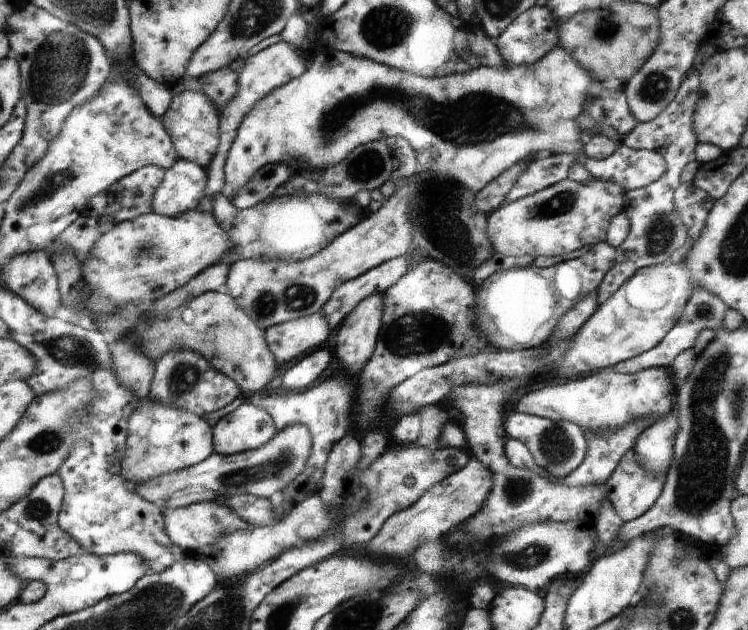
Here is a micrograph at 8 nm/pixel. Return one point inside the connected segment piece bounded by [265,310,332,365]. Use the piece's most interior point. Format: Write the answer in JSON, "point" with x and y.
{"point":[291,338]}

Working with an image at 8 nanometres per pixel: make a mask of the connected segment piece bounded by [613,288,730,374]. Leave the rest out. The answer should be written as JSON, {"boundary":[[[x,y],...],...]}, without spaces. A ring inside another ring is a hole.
{"boundary":[[[694,288],[694,294],[689,298],[688,304],[682,313],[681,320],[670,329],[668,336],[648,352],[632,357],[628,361],[614,365],[613,369],[622,374],[638,374],[642,370],[649,368],[670,368],[672,361],[680,352],[694,348],[696,338],[702,330],[713,330],[721,328],[724,325],[725,315],[728,313],[729,306],[718,295],[704,290],[704,288]]]}

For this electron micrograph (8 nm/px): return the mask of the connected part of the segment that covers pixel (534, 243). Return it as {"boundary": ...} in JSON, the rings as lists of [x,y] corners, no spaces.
{"boundary":[[[568,178],[562,179],[532,196],[519,198],[516,202],[504,203],[494,212],[487,214],[488,240],[492,244],[493,251],[502,256],[568,256],[584,245],[593,246],[606,240],[610,221],[624,210],[624,193],[625,189],[622,186],[618,186],[614,180],[608,180],[608,178],[606,180],[592,178],[588,184],[572,182]]]}

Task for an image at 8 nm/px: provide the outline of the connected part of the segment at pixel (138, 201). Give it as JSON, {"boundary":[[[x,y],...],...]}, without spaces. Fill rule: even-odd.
{"boundary":[[[146,165],[121,178],[107,191],[107,212],[116,223],[134,220],[137,216],[153,211],[153,198],[164,181],[162,167]]]}

